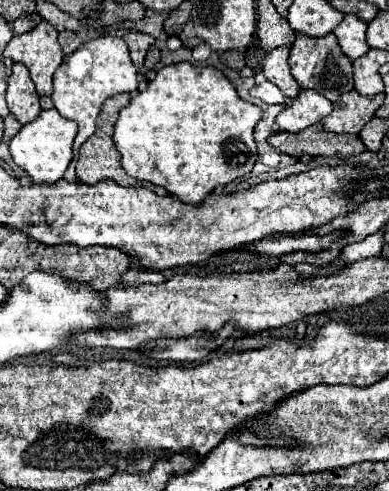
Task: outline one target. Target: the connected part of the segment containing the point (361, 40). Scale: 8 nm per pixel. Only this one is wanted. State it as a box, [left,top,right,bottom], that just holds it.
[333,16,369,58]

